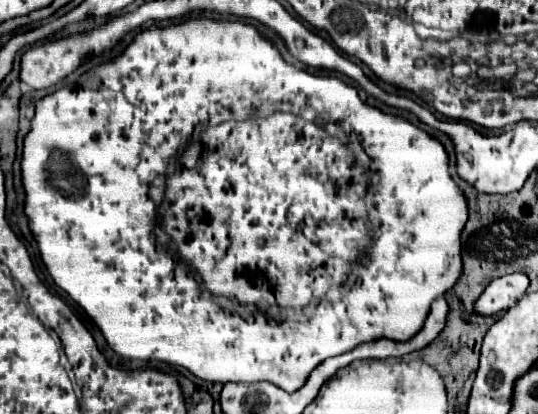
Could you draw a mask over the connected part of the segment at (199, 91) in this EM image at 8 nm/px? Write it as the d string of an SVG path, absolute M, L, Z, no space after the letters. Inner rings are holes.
M187 19L169 27L149 27L135 35L135 39L123 49L119 57L113 61L105 61L89 71L85 71L75 85L65 85L57 89L51 95L45 95L35 105L35 117L31 119L31 131L23 139L23 159L21 159L21 183L25 189L25 215L29 221L29 229L39 245L41 259L53 277L53 281L79 305L85 309L85 313L95 321L95 325L105 335L109 347L121 355L127 361L161 361L177 367L185 367L191 375L195 375L201 381L219 381L219 383L257 383L257 381L269 381L277 387L281 387L287 393L293 393L305 385L311 371L321 365L327 357L337 357L361 343L371 343L377 339L393 339L393 341L409 341L417 331L421 331L431 303L445 295L463 275L463 255L461 255L461 235L463 227L467 223L467 197L463 189L453 181L449 173L449 155L441 141L419 129L417 125L409 123L405 117L389 115L379 111L373 105L367 105L359 99L357 89L347 85L345 81L337 77L319 77L309 75L305 69L299 69L291 63L287 63L281 53L277 51L275 43L261 35L261 31L243 21L223 21L223 19ZM273 105L282 111L273 111L267 117L251 115L247 117L249 109L260 110L260 107ZM343 131L346 131L348 139L355 140L353 143L363 143L367 149L367 155L371 157L371 167L377 171L371 177L369 171L355 163L355 155L351 151L351 143L343 143L337 139ZM171 157L177 157L175 173L165 179L165 205L157 213L157 205L149 201L147 191L149 183L157 173L165 171L165 165ZM367 207L373 210L373 214L379 215L381 229L373 231L373 243L371 243L371 229L367 227ZM161 225L161 229L171 237L171 253L179 257L183 263L175 263L171 257L163 255L157 247L157 241L153 237L153 227ZM353 265L363 265L363 271L357 273L355 287L351 287L349 295L345 295L339 303L329 303L321 300L317 306L317 315L306 323L297 321L285 321L278 323L276 319L279 309L305 309L315 299L321 299L331 285L345 285L353 273ZM187 271L195 271L203 287L211 293L211 297L225 297L233 303L239 303L243 307L261 307L257 309L257 319L237 319L231 311L225 311L219 301L199 295L195 279Z

